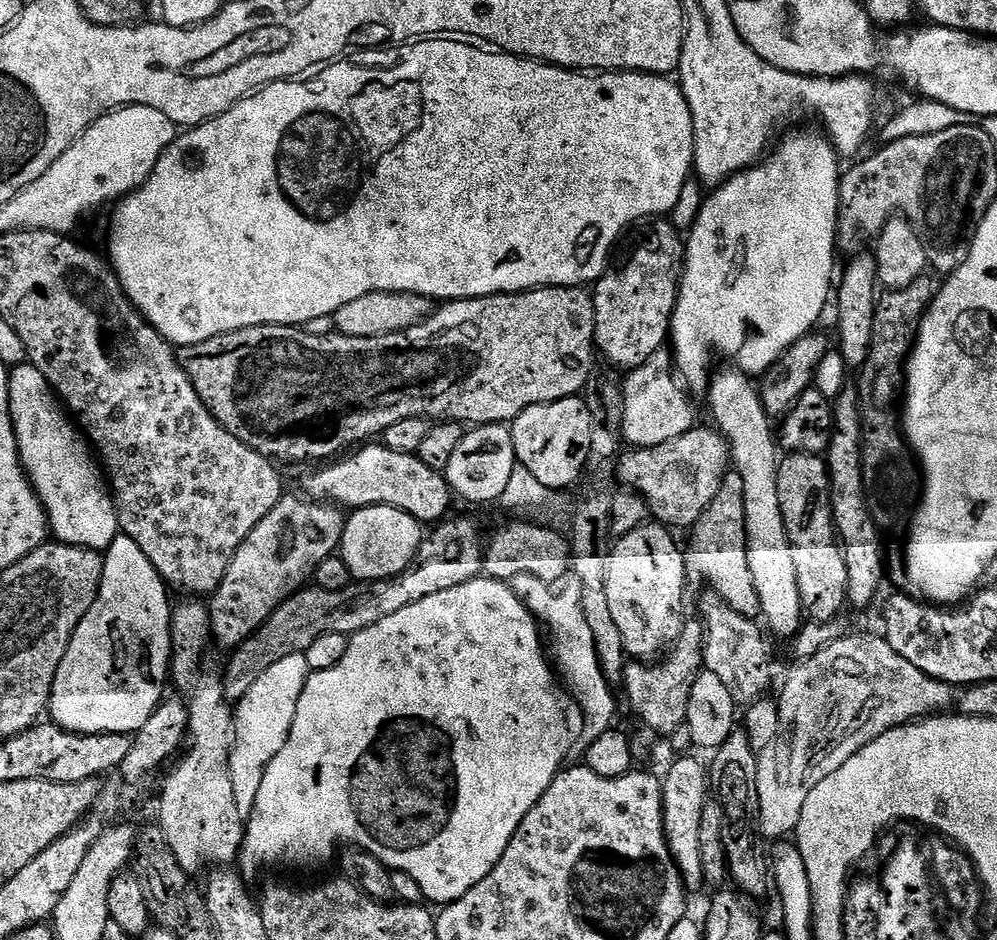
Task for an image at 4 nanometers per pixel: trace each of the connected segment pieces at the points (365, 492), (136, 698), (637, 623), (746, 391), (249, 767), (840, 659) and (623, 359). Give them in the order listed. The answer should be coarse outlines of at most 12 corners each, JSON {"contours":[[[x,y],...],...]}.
{"contours":[[[365,443],[304,480],[344,510],[385,504],[424,526],[449,515],[444,472]],[[123,534],[51,723],[134,734],[165,699],[169,585]],[[649,522],[613,543],[606,599],[629,657],[684,629],[686,556]],[[711,377],[711,423],[746,482],[754,590],[773,637],[805,614],[778,502],[778,436],[757,385]],[[282,658],[234,708],[230,778],[238,814],[286,746],[312,675]],[[883,635],[793,663],[758,754],[760,835],[795,833],[810,790],[953,685]],[[660,218],[594,284],[595,347],[632,372],[669,343],[685,237]]]}

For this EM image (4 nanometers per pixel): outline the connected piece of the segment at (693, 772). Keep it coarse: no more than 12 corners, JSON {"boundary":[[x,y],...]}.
{"boundary":[[681,755],[662,779],[664,833],[685,889],[705,887],[698,826],[710,772]]}

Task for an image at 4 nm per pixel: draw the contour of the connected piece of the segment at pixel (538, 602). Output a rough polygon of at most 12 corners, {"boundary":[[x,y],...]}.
{"boundary":[[534,574],[510,587],[547,631],[584,715],[584,754],[613,727],[613,685],[575,587]]}

